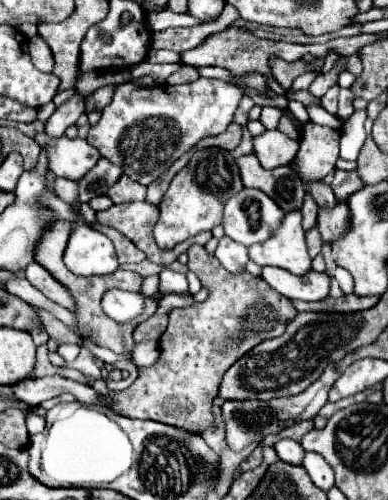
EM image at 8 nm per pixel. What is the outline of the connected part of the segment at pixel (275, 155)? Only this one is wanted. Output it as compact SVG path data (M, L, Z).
M264 131L262 135L254 137L254 155L258 157L264 169L276 169L288 165L298 153L298 141L290 139L288 135L274 131Z

